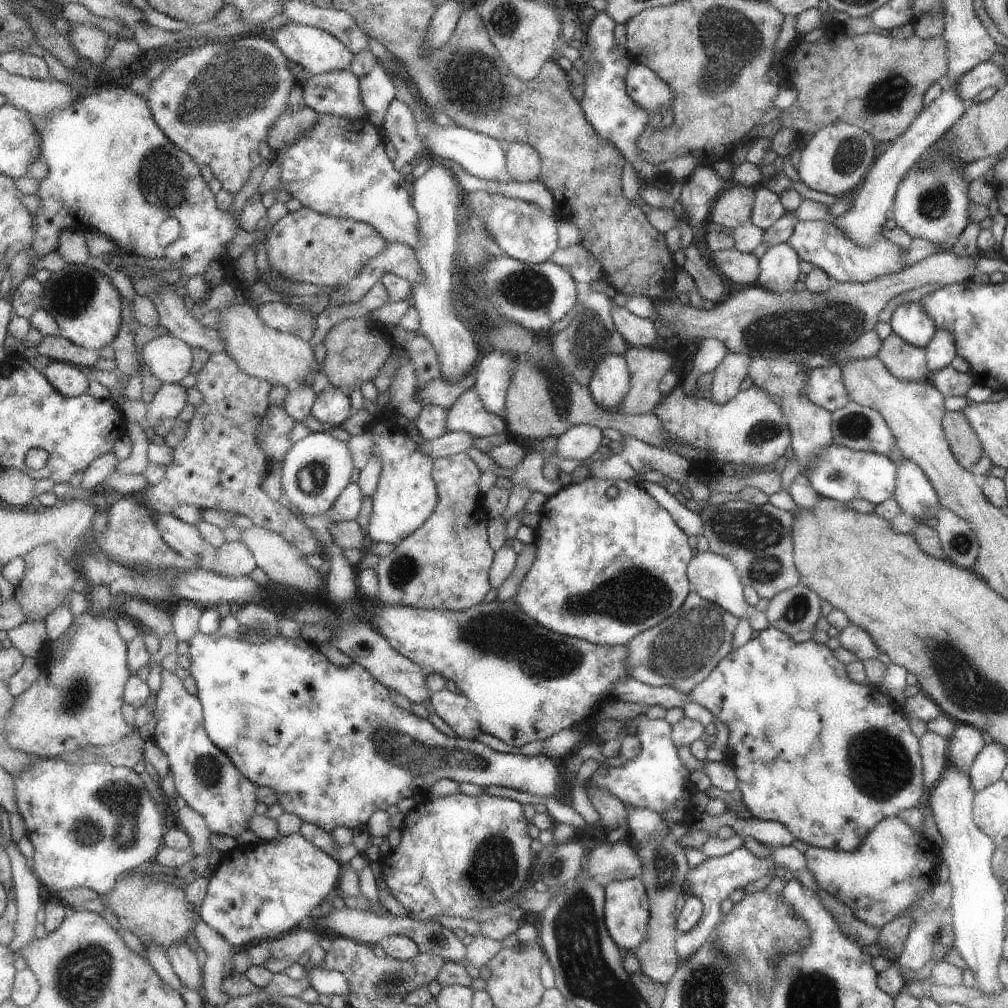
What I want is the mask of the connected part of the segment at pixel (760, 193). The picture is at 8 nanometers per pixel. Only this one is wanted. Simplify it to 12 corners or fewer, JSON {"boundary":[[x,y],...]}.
{"boundary":[[758,186],[749,222],[766,231],[787,210],[779,194]]}

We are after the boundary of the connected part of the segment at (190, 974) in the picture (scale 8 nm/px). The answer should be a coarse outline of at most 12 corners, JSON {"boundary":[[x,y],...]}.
{"boundary":[[188,942],[169,950],[181,981],[204,992],[203,969]]}

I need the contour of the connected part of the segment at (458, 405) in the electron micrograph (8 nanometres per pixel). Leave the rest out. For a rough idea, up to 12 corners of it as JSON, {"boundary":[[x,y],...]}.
{"boundary":[[477,384],[451,408],[450,431],[478,437],[508,433],[483,405]]}

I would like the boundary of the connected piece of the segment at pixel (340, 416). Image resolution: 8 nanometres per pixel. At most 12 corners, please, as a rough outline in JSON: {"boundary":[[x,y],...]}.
{"boundary":[[329,385],[311,414],[333,427],[354,413],[348,393]]}

